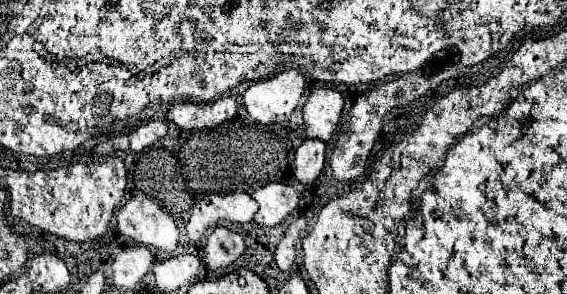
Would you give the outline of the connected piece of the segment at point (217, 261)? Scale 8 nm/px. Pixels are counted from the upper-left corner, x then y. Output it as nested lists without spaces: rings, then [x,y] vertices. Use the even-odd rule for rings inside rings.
[[[217,226],[207,240],[207,246],[203,250],[203,260],[205,260],[207,268],[211,268],[211,270],[225,268],[225,266],[233,264],[245,252],[245,248],[247,246],[245,246],[241,234],[231,232],[229,228]]]

